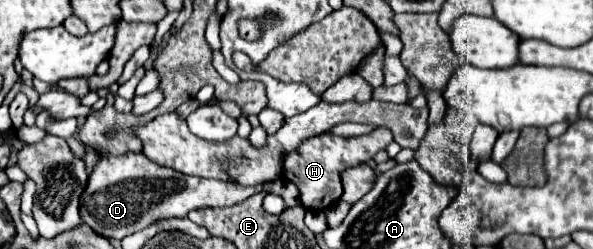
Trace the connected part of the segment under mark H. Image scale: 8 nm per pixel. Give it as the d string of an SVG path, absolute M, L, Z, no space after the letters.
M376 128L372 134L358 138L336 138L336 136L316 136L298 146L298 150L290 152L284 160L284 178L292 180L300 190L300 202L306 210L326 210L336 200L340 200L340 178L342 172L350 166L364 164L374 158L376 152L384 150L392 142L392 132L388 128Z

